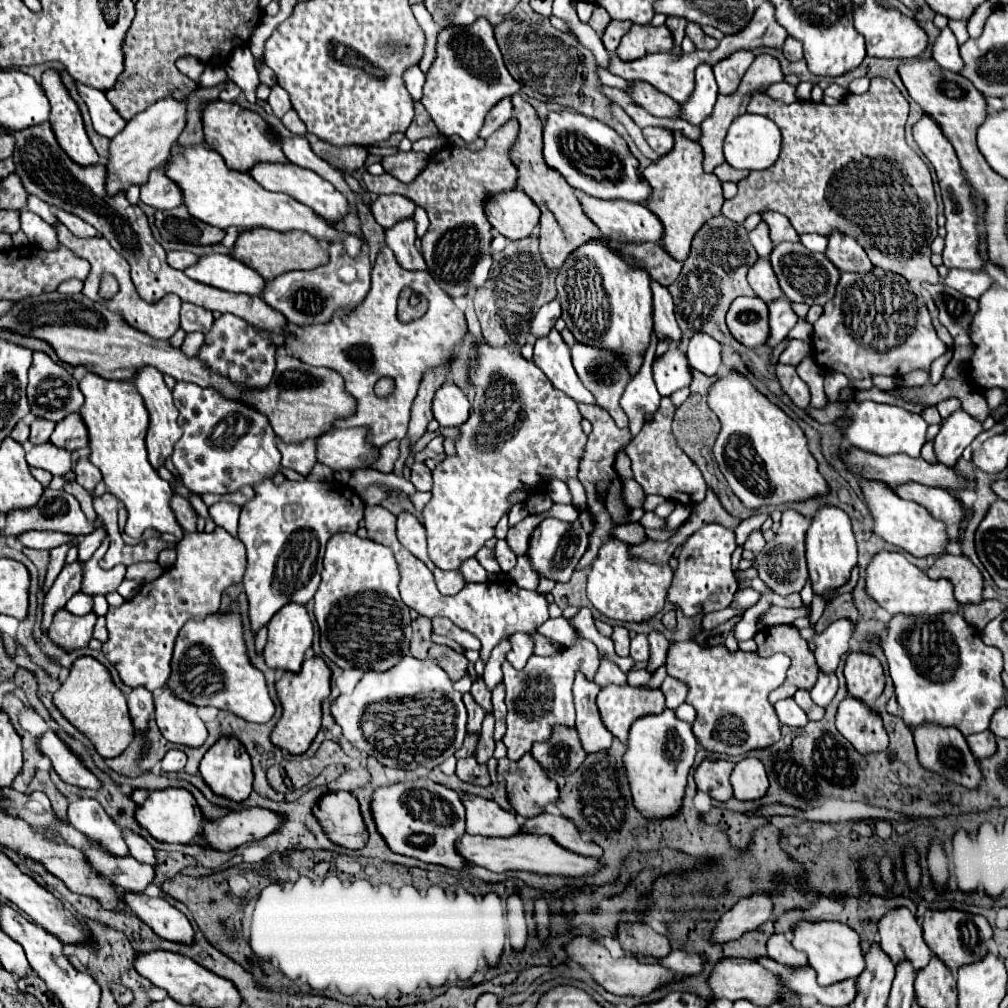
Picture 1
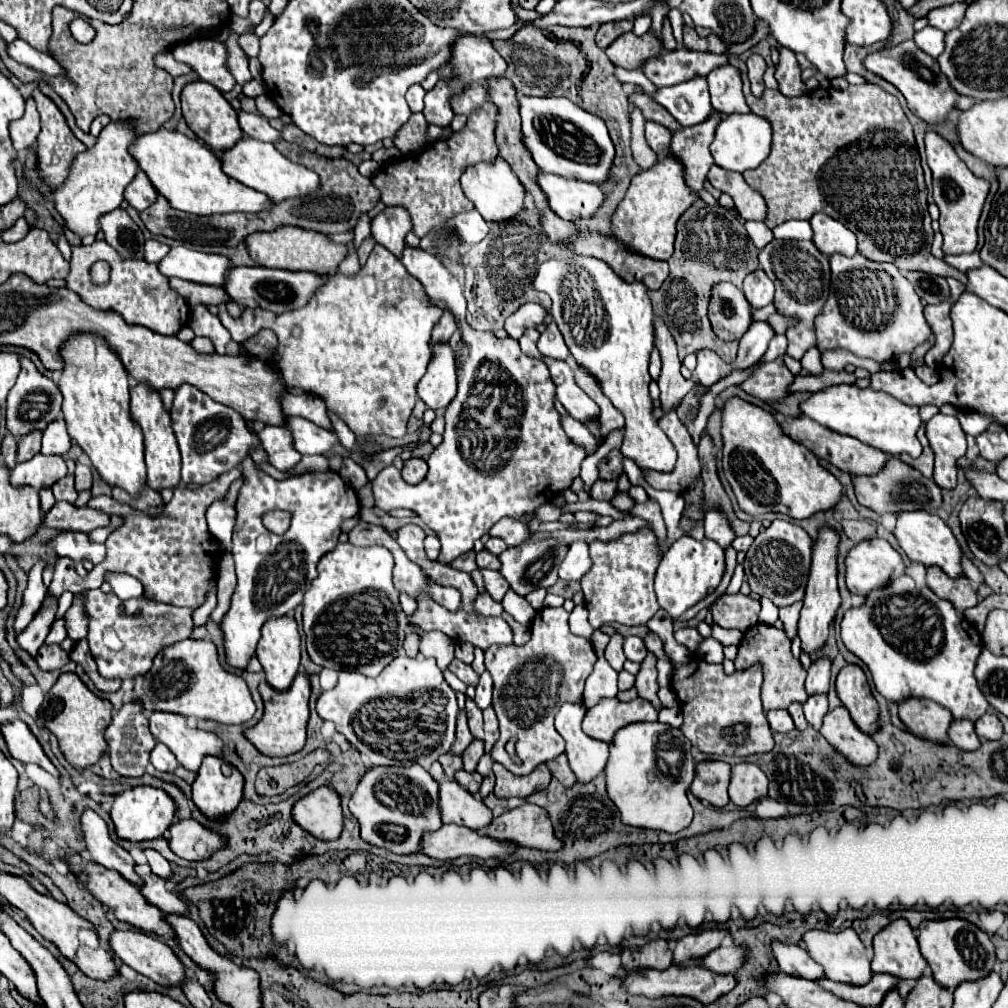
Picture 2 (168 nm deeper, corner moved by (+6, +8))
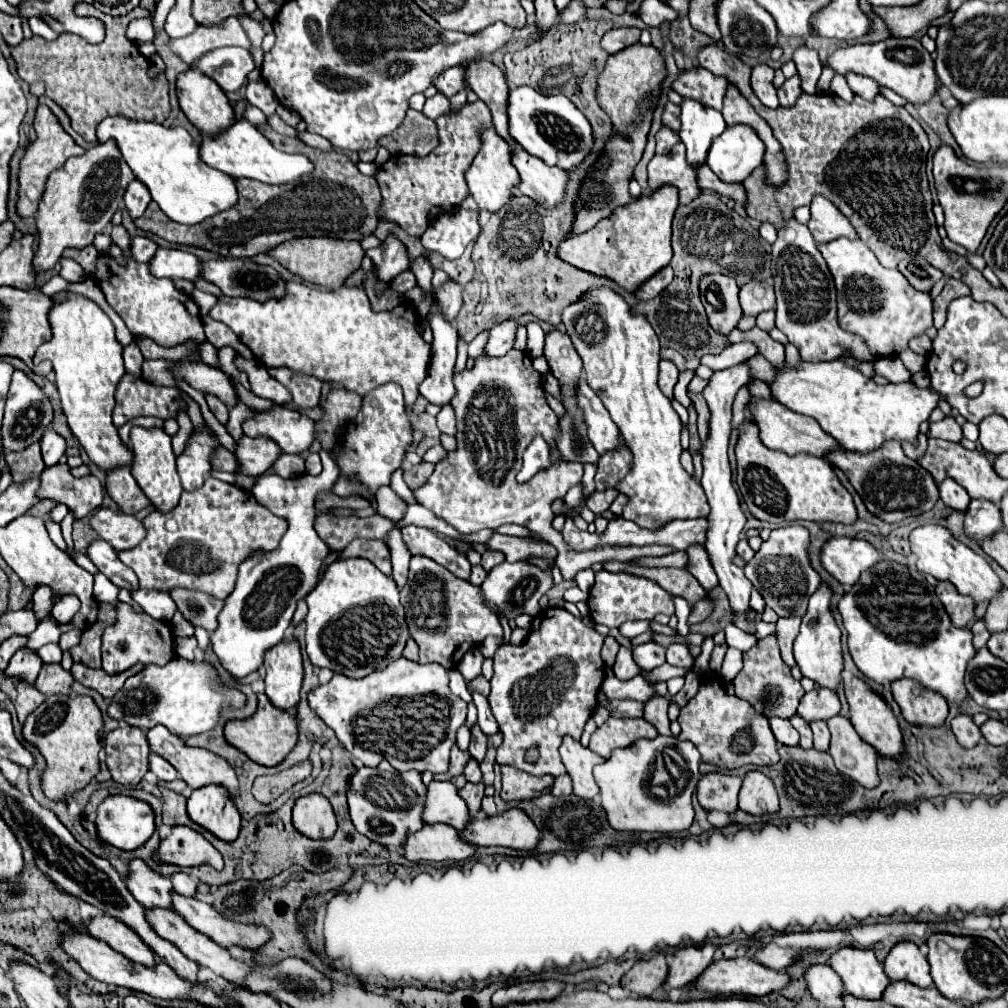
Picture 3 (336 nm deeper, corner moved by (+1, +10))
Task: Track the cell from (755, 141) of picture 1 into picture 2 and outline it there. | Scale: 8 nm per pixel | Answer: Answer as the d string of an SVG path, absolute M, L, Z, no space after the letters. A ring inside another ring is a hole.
M728 114L722 118L722 122L716 128L716 138L710 146L714 162L726 170L744 172L750 168L760 166L760 162L770 154L772 144L772 126L766 118L758 114Z

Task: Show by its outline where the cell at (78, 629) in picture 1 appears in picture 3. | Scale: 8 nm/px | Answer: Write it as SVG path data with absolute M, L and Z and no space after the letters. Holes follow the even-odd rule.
M45 664L35 680L35 688L43 696L53 696L53 694L69 694L71 692L71 672L65 672L59 664Z

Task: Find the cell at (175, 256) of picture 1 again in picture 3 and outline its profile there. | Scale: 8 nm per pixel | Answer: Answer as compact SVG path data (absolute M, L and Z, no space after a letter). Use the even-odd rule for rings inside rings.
M135 236L135 238L131 240L129 254L131 254L131 258L137 260L137 262L149 262L151 256L155 254L155 248L157 248L157 244L155 244L153 240L143 238L143 236Z

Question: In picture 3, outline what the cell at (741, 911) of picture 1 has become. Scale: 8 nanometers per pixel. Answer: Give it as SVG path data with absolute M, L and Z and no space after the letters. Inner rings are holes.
M715 944L679 948L669 958L669 974L663 986L665 992L669 994L671 990L683 990L691 982L695 982L701 976L701 972L713 962L715 948L717 948Z

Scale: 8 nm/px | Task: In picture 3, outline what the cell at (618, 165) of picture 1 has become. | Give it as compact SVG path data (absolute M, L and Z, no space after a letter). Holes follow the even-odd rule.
M529 86L513 88L507 98L507 116L511 138L529 154L545 160L551 166L571 170L593 148L591 124L587 122L583 112L579 112L579 108L575 108L575 104L563 94L543 96Z

